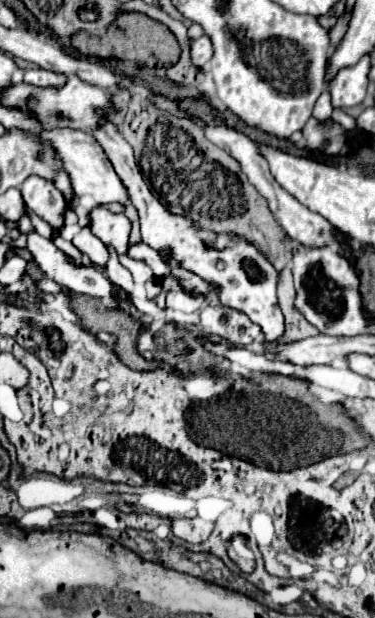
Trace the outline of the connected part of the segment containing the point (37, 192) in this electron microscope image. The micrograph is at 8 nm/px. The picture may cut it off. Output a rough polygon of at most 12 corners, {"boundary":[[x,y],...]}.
{"boundary":[[27,177],[21,195],[29,211],[63,227],[65,201],[51,181]]}

